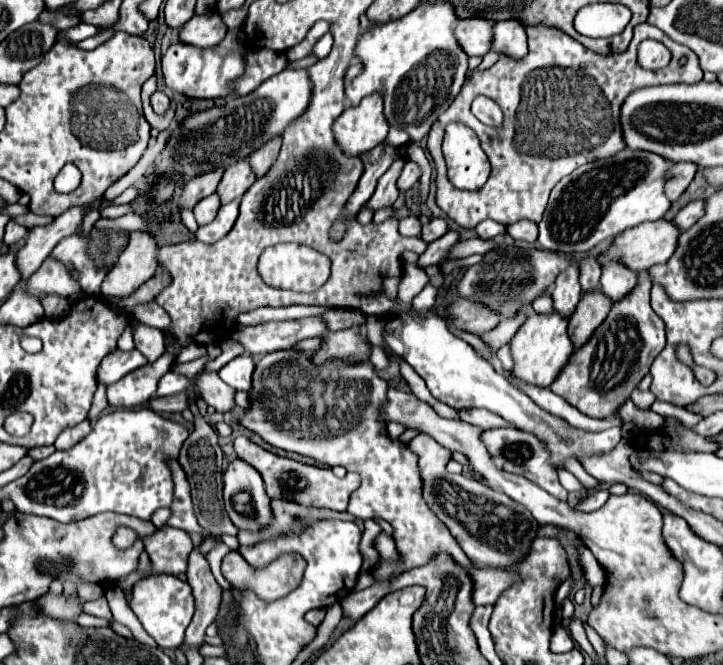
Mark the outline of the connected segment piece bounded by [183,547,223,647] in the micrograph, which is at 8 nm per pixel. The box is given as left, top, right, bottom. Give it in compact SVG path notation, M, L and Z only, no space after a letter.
M197 547L189 555L187 581L189 581L189 585L193 589L193 597L195 597L195 615L185 631L183 647L199 647L199 645L203 645L205 629L217 617L223 589L217 585L213 573L209 569L209 563L205 561L205 557L199 553Z

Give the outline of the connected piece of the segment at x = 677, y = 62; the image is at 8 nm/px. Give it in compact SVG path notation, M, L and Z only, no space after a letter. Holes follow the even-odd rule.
M649 23L635 27L627 51L611 55L593 53L555 27L527 27L527 35L529 53L523 59L499 57L493 67L471 73L451 107L443 115L439 115L429 131L427 147L437 167L437 205L459 227L473 229L485 219L493 219L501 225L511 225L521 219L539 223L547 207L549 193L559 183L559 179L573 173L583 163L595 161L599 157L611 157L625 147L619 115L621 105L631 95L631 91L665 83L697 83L703 79L703 69L699 67L697 55L691 49L671 41ZM643 39L661 41L671 51L673 59L665 69L645 71L635 63L635 49ZM477 95L491 95L491 99L499 103L505 115L501 129L485 127L473 117L473 113L469 113L471 101ZM521 113L523 121L527 121L527 125L523 127L519 127L517 123ZM451 121L461 121L471 127L477 133L483 151L489 155L491 175L487 179L487 185L483 185L479 191L455 189L447 179L441 141L443 129ZM517 129L523 129L523 133L519 133Z

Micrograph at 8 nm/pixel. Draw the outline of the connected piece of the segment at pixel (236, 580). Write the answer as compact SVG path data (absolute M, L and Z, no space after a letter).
M239 551L225 555L221 571L235 589L251 589L265 601L291 593L303 575L305 561L299 555L281 555L265 569L253 569Z

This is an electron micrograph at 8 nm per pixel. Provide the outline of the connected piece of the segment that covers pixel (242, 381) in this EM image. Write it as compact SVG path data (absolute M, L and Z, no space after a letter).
M239 355L235 359L231 359L225 367L221 367L219 377L231 385L233 389L239 391L249 391L251 389L251 373L255 369L255 361L251 355Z

